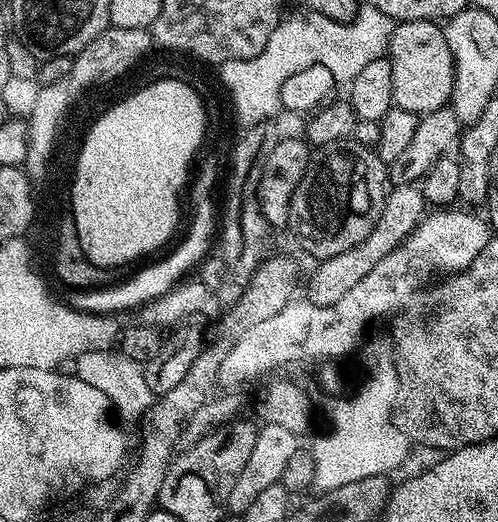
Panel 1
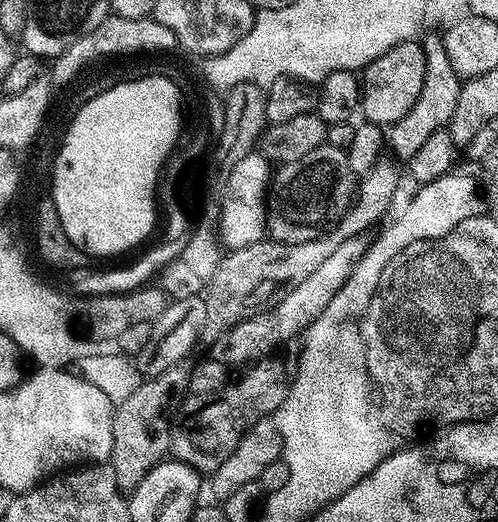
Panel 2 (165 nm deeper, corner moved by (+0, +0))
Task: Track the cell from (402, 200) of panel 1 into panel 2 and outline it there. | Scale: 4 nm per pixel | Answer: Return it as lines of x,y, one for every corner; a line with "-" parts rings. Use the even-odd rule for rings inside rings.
360,238
348,240
342,246
338,246
338,250
334,250
334,254
330,254
330,258
326,258
326,262
322,262
322,266
318,266
318,270
314,270
310,278
302,278
302,282
291,285
275,303
264,311
247,316
244,320
239,320
237,324
233,324
231,328
226,328
219,333
213,339
216,341
212,344
211,359
222,362
226,366
232,366
232,364
247,366
275,353
272,351
276,346
295,332
303,333
308,325
322,314
322,310
326,310
330,298
334,298
334,294
342,290
342,286
355,270
356,263
364,255
365,247
365,241

